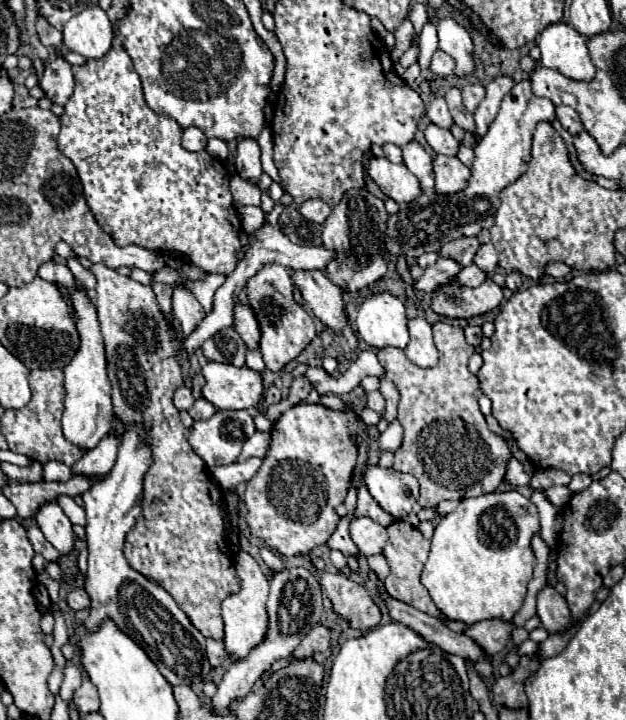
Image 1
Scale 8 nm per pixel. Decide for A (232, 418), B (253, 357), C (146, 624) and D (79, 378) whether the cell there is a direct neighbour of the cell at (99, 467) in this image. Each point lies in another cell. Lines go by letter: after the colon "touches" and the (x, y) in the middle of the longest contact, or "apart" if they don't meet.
A: apart
B: apart
C: touches (117, 453)
D: touches (100, 441)

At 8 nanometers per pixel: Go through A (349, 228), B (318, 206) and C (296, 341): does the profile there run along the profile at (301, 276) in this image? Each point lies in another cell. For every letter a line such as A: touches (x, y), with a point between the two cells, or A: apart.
A: touches (332, 282)
B: apart
C: touches (290, 278)

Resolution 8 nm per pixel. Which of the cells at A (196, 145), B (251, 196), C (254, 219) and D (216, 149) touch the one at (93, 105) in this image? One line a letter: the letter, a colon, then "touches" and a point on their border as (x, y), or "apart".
A: touches (185, 147)
B: touches (231, 193)
C: touches (239, 219)
D: touches (214, 157)

